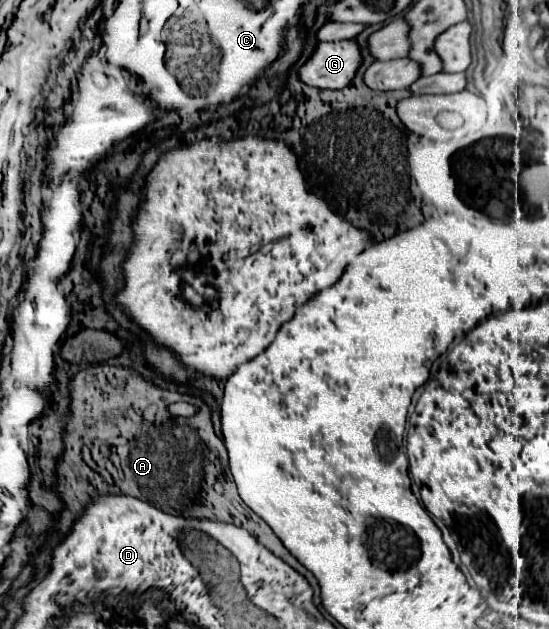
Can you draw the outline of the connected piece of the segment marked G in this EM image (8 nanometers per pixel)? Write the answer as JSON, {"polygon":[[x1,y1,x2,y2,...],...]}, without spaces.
{"polygon":[[355,40,321,42,299,70,299,76,309,86,341,90,353,82,361,62,363,56]]}

